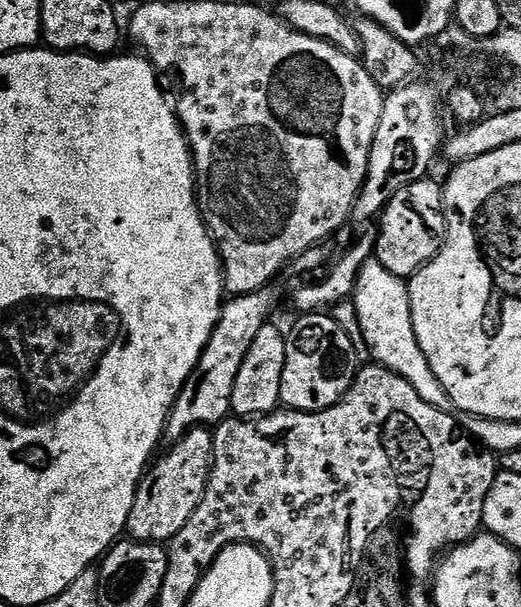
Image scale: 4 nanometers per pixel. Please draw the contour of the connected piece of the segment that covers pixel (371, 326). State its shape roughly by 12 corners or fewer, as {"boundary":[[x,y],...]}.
{"boundary":[[377,259],[352,302],[371,358],[454,413],[412,325],[407,282]]}

